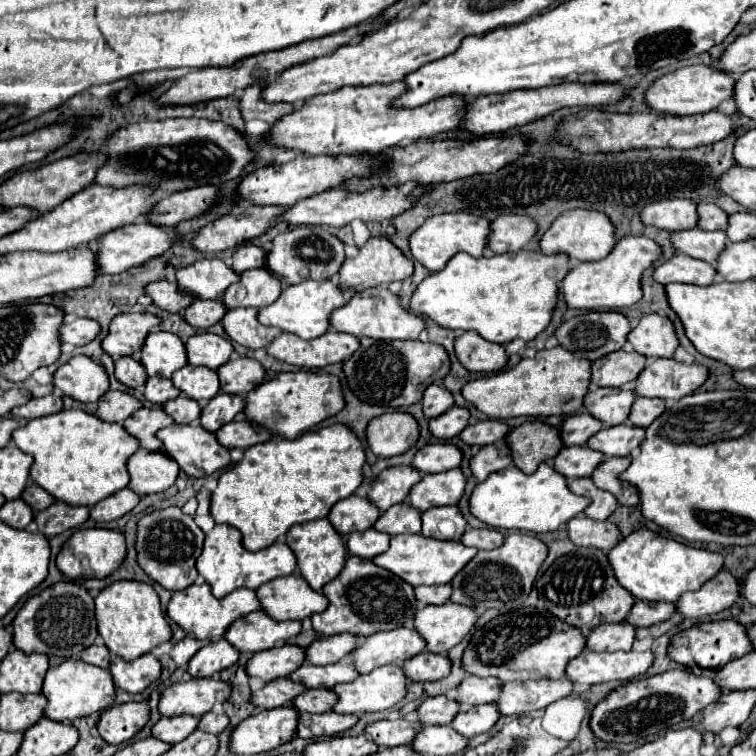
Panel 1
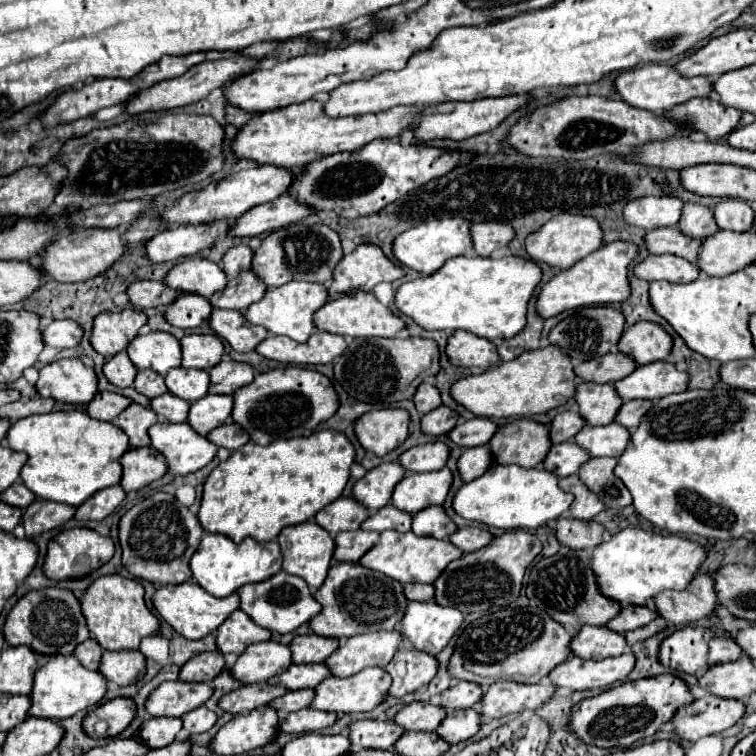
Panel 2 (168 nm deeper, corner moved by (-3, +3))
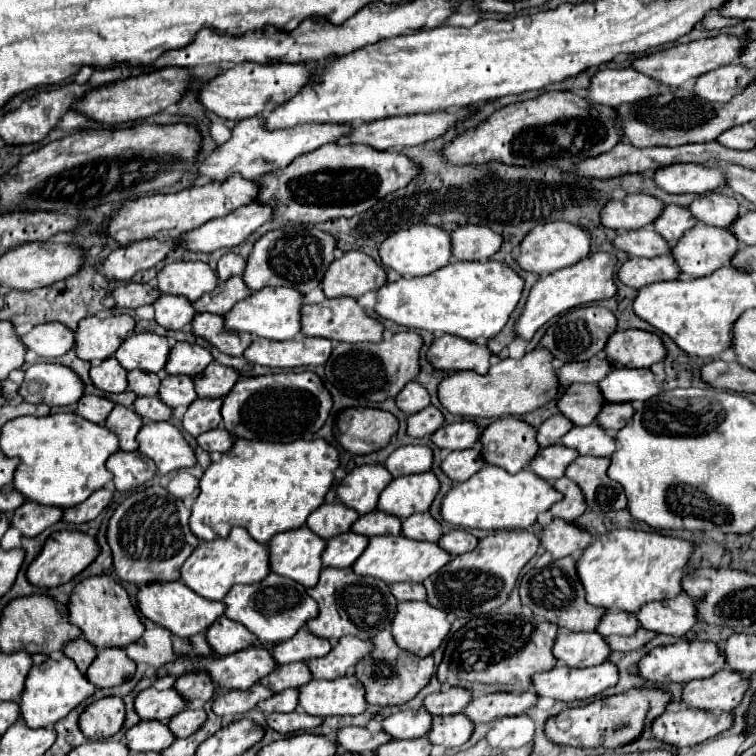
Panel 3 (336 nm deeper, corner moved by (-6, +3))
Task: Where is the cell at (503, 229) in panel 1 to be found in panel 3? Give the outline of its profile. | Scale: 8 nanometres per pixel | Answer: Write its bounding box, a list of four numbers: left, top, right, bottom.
[452,225,502,261]

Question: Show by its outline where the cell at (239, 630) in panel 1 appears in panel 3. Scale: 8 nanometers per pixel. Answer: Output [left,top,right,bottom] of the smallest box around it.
[206,615,256,655]

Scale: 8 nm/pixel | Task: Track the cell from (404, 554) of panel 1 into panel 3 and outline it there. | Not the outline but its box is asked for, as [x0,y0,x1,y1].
[352,535,452,585]

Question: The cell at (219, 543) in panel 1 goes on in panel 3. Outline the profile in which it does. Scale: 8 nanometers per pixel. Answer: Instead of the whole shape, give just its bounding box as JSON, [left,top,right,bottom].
[182,527,270,601]

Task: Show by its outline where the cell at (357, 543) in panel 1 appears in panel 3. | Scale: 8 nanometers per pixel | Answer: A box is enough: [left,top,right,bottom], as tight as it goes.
[322,533,370,567]

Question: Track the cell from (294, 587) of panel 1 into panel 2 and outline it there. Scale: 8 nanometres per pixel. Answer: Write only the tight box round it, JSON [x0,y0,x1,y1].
[239,571,321,633]

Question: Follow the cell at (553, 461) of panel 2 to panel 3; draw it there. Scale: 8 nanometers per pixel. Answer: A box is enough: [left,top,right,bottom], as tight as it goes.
[530,443,578,483]

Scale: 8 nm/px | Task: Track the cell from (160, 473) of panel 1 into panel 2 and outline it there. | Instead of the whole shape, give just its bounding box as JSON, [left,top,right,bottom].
[119,447,167,493]

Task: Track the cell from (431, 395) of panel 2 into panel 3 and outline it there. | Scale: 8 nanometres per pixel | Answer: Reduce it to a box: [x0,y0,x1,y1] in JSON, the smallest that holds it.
[396,381,430,415]

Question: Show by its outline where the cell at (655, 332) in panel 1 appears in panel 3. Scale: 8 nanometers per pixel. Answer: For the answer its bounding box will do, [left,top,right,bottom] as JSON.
[606,331,666,367]

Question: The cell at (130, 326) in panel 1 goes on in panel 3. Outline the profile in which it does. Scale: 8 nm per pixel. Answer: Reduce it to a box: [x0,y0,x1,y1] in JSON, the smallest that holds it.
[76,313,134,361]

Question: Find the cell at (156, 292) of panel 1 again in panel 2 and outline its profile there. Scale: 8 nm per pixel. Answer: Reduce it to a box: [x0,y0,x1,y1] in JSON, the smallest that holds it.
[125,281,179,309]

